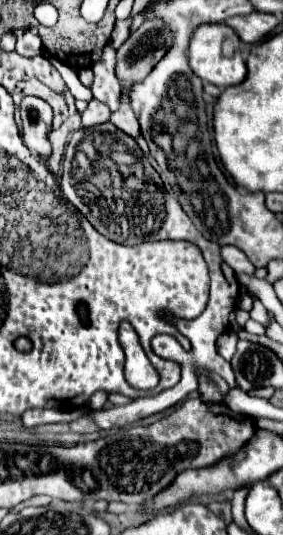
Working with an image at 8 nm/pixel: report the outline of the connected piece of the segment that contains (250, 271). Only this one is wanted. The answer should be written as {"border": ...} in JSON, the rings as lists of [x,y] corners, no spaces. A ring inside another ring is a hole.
{"border":[[[226,245],[226,247],[222,247],[222,257],[224,257],[224,261],[236,271],[236,273],[246,273],[246,275],[254,275],[254,267],[252,267],[252,263],[248,261],[248,257],[240,251],[240,249],[236,249],[236,247],[232,247],[232,245]]]}

